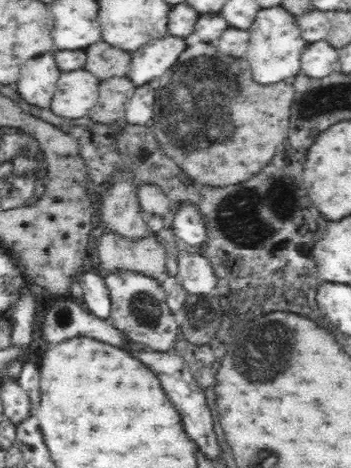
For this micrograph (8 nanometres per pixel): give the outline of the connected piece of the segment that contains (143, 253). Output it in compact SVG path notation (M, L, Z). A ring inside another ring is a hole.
M108 231L97 238L96 241L103 273L130 271L144 274L156 281L161 281L167 274L166 249L160 240L152 234L142 239L131 241L131 239L120 237Z

